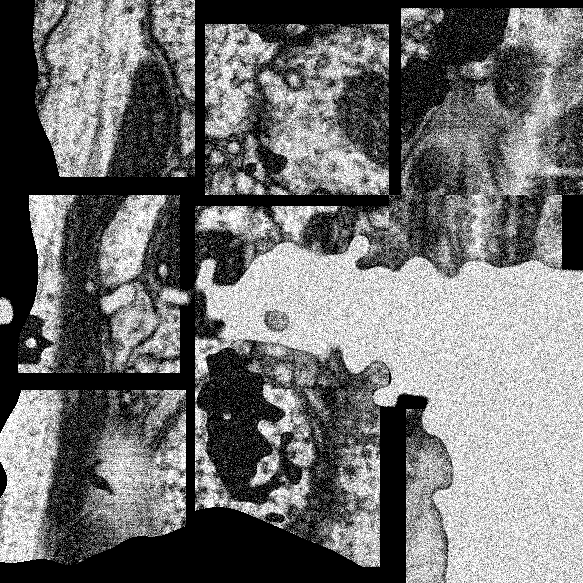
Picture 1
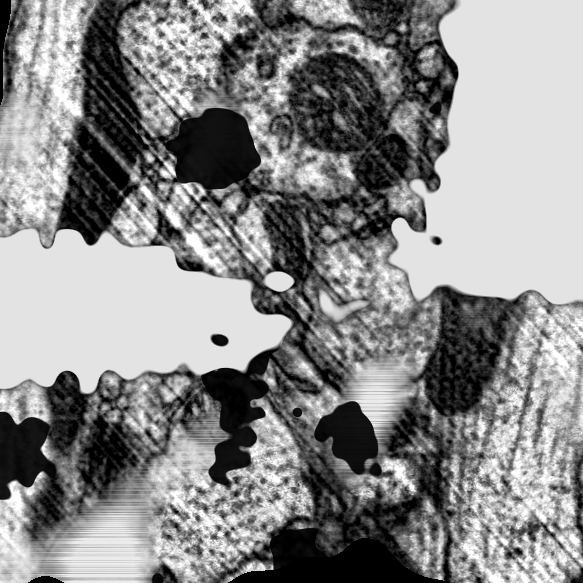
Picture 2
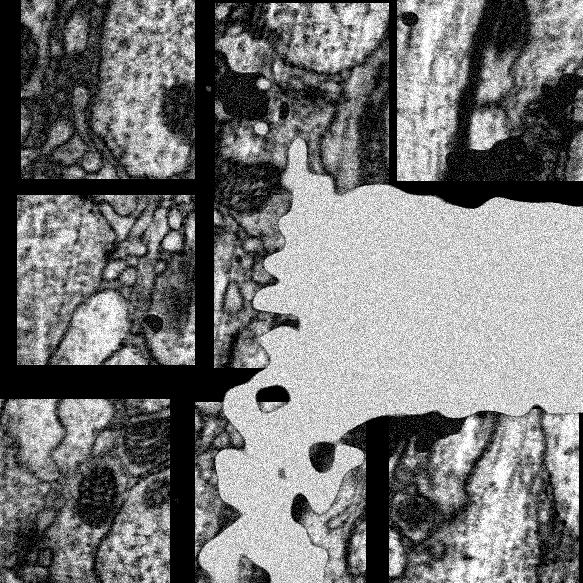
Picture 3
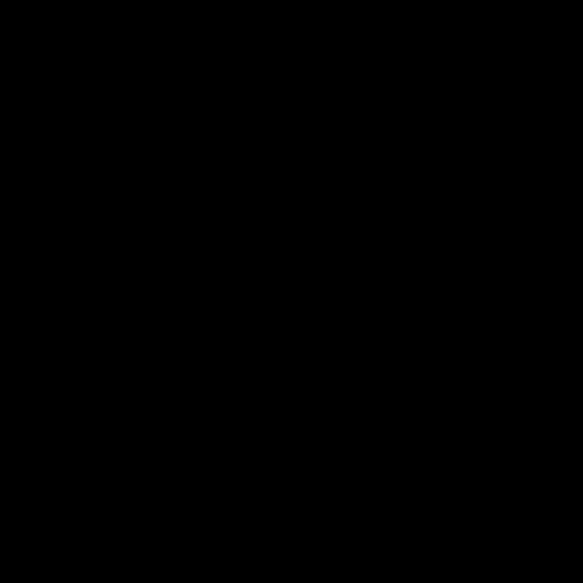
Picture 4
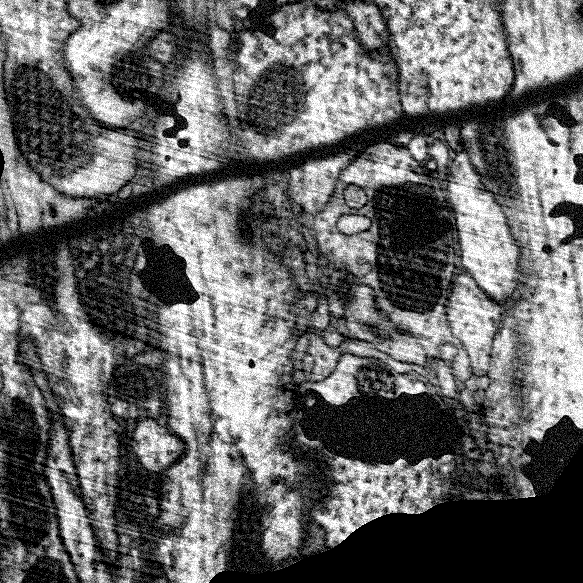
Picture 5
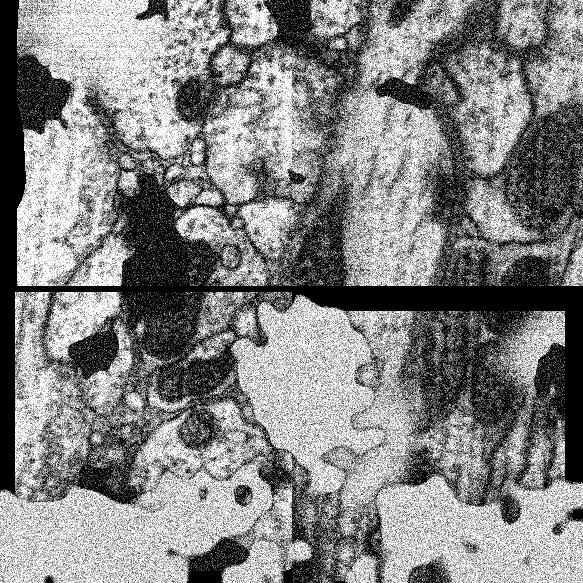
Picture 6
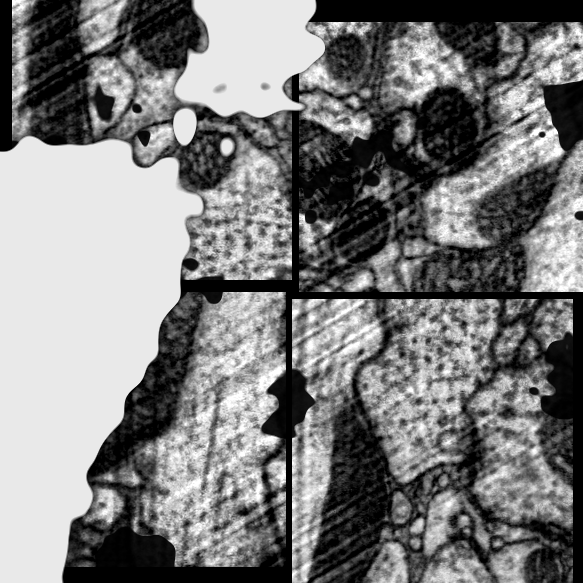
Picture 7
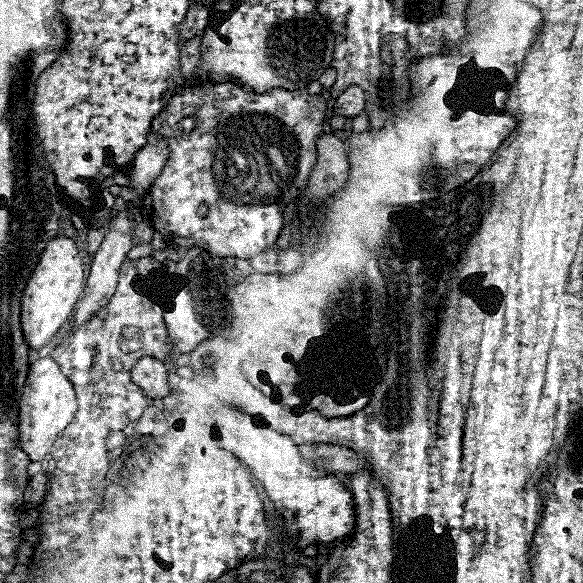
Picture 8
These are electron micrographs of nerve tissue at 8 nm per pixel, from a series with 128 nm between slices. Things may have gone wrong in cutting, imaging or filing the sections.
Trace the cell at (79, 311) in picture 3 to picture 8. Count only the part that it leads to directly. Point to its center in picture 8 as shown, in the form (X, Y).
(56, 283)

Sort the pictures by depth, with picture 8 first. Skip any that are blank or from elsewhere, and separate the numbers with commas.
8, 2, 7, 1, 5, 6, 3

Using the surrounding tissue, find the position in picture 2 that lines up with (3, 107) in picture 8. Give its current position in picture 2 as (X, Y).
(83, 48)

